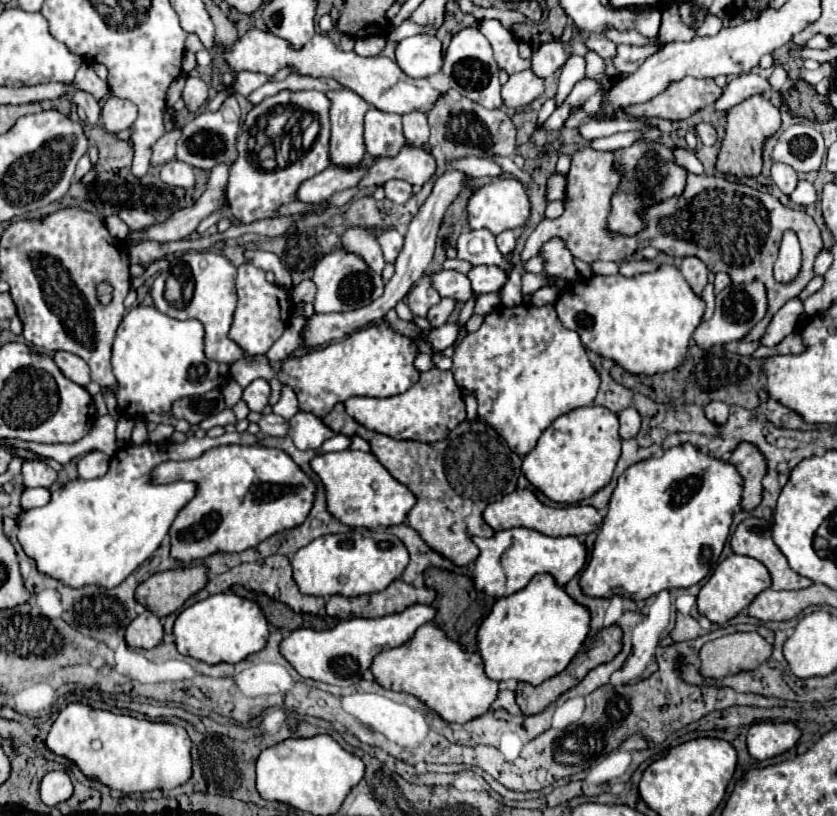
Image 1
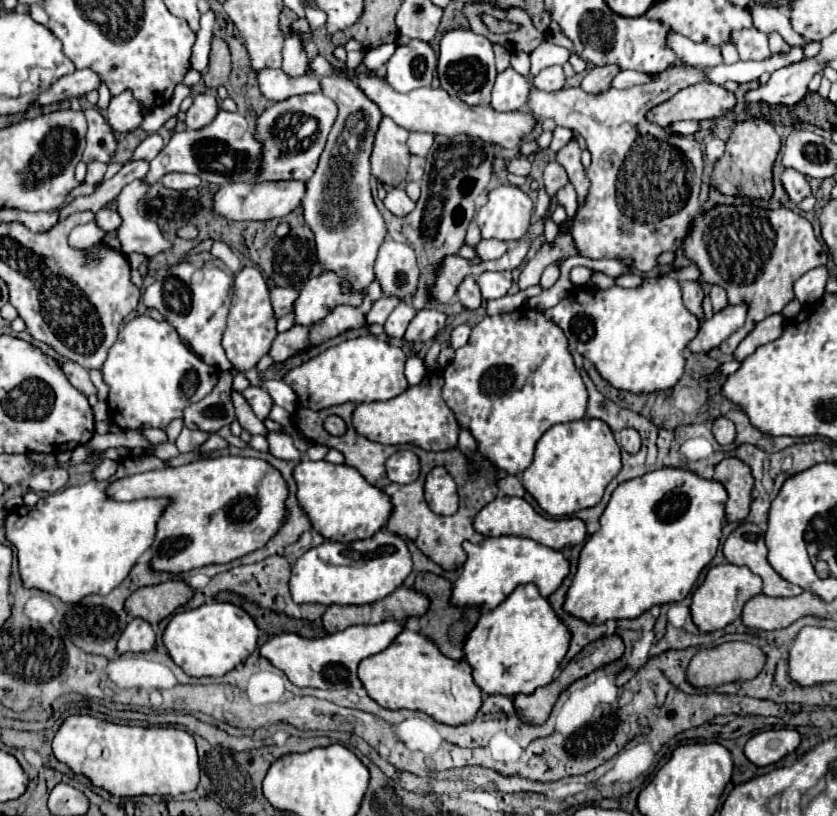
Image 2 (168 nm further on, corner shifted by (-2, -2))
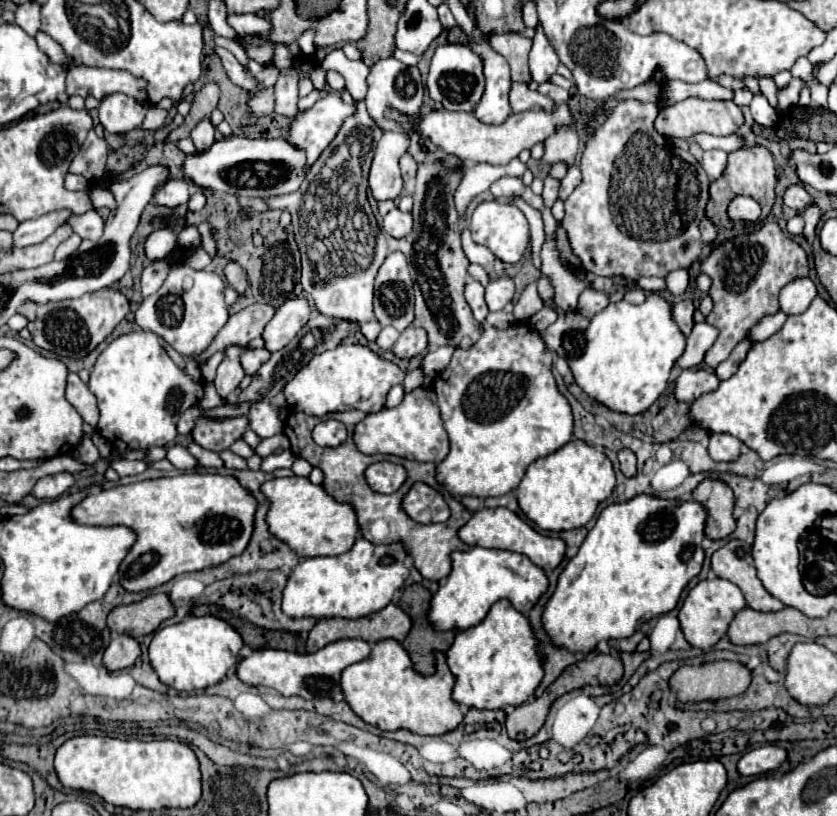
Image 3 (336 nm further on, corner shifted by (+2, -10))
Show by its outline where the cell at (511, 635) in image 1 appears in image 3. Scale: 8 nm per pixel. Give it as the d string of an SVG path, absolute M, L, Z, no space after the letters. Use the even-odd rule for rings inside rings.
M505 598L491 606L481 624L459 632L445 656L457 678L453 700L469 708L499 710L505 706L519 706L535 694L545 676L543 656L529 618L515 610Z

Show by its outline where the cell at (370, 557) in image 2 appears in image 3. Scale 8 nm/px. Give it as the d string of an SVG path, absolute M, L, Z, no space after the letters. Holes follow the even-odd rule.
M357 538L353 548L333 558L303 558L283 590L283 612L291 618L361 618L383 610L409 576L403 566L407 552L401 544L373 544Z

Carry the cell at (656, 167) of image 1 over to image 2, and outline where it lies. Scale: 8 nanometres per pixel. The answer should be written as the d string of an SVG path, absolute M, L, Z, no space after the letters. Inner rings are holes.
M681 66L681 68L667 68L661 74L653 74L653 80L643 86L633 86L627 90L609 88L603 94L591 96L581 88L563 88L557 92L545 92L531 86L529 92L529 110L543 118L553 118L557 126L565 126L575 130L579 136L585 138L587 150L591 152L591 168L589 174L589 194L585 196L583 206L575 212L573 222L573 240L581 256L599 260L599 258L617 258L617 260L631 260L633 268L639 272L651 272L657 266L657 258L663 252L675 252L681 246L681 240L689 232L693 218L699 214L699 192L703 182L703 152L701 144L693 138L681 136L681 140L669 140L673 134L665 132L661 126L651 124L645 114L675 96L679 90L693 86L705 80L705 74L697 66Z

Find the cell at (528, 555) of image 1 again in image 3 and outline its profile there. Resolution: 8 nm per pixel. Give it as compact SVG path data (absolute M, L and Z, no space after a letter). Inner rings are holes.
M475 546L465 552L453 552L451 560L453 570L431 600L429 620L433 626L437 626L437 630L467 630L477 626L477 622L481 622L489 608L501 598L509 598L517 610L529 614L529 610L549 588L549 580L543 568L535 566L527 556L517 552Z

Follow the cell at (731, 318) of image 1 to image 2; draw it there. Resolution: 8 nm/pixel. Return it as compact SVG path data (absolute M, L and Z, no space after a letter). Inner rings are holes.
M743 304L727 306L701 324L699 334L689 342L687 348L695 354L707 354L709 350L717 348L725 338L729 338L737 328L741 328L745 324L745 316L747 308Z

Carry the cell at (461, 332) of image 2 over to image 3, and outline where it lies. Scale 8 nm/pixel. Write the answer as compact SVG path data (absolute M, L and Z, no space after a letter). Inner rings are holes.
M441 346L441 348L437 348L437 350L431 350L431 352L423 358L421 368L425 370L427 376L435 378L437 374L441 374L441 370L445 370L445 366L449 364L453 352L455 352L455 346Z

